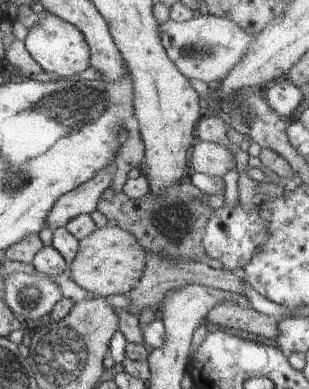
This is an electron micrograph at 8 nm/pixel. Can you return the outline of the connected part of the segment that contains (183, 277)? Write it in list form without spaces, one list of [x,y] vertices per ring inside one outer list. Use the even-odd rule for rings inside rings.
[[[146,252],[145,256],[145,272],[143,272],[143,278],[136,287],[133,287],[129,293],[125,294],[125,297],[129,301],[129,305],[124,310],[129,314],[139,316],[145,308],[149,306],[155,306],[155,303],[162,301],[166,291],[174,290],[178,288],[185,288],[188,284],[197,283],[208,285],[209,287],[219,288],[219,290],[231,290],[235,294],[244,294],[245,286],[243,286],[243,280],[238,273],[227,268],[212,269],[208,263],[201,262],[200,260],[178,261],[171,260],[171,258],[160,258],[159,254],[151,254]]]

